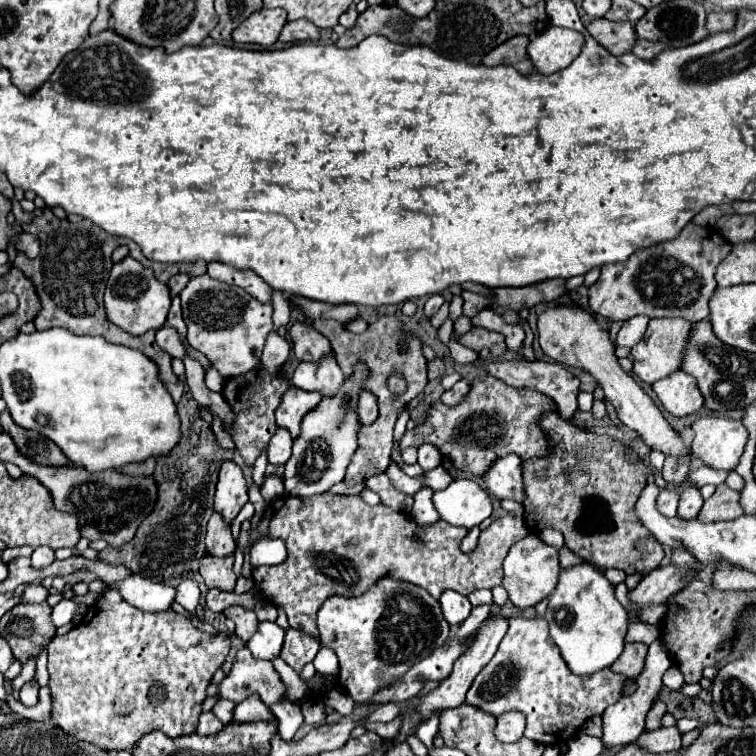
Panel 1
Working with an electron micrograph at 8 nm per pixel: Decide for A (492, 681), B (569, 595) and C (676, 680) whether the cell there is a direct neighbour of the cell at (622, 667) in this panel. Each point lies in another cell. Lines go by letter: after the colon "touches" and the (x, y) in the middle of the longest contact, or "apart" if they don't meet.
A: touches (618, 673)
B: touches (619, 656)
C: apart

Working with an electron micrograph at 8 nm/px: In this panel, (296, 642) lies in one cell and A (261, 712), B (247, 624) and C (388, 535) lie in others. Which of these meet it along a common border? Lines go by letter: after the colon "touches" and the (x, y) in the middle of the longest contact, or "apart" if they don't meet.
A: apart
B: apart
C: touches (305, 633)

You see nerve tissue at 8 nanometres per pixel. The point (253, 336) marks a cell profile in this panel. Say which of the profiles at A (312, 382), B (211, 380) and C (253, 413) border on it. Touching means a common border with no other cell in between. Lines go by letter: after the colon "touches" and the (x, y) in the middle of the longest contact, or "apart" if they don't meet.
A: apart
B: touches (218, 371)
C: touches (244, 373)

